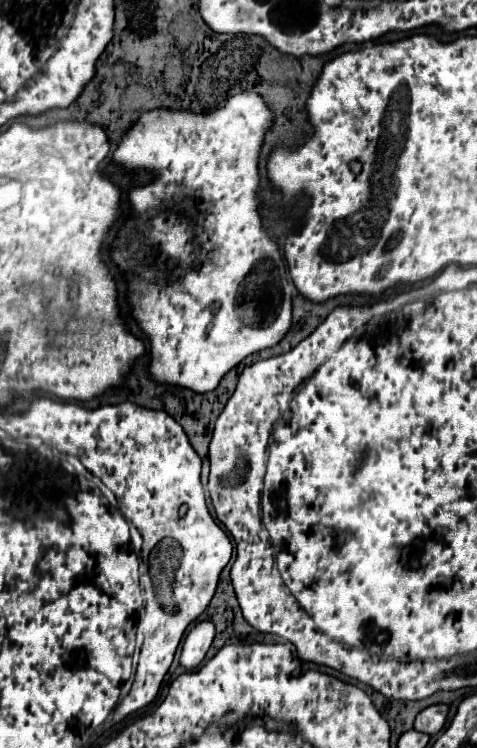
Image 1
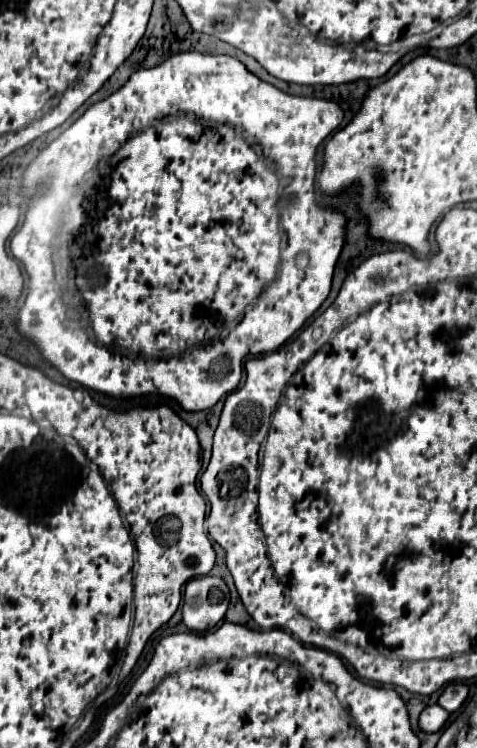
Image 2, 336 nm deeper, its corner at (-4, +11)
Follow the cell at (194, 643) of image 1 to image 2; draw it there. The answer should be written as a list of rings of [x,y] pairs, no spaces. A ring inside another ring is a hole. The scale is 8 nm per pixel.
[[[196,577],[184,589],[184,623],[190,631],[202,633],[214,629],[228,609],[230,591],[222,577]]]

